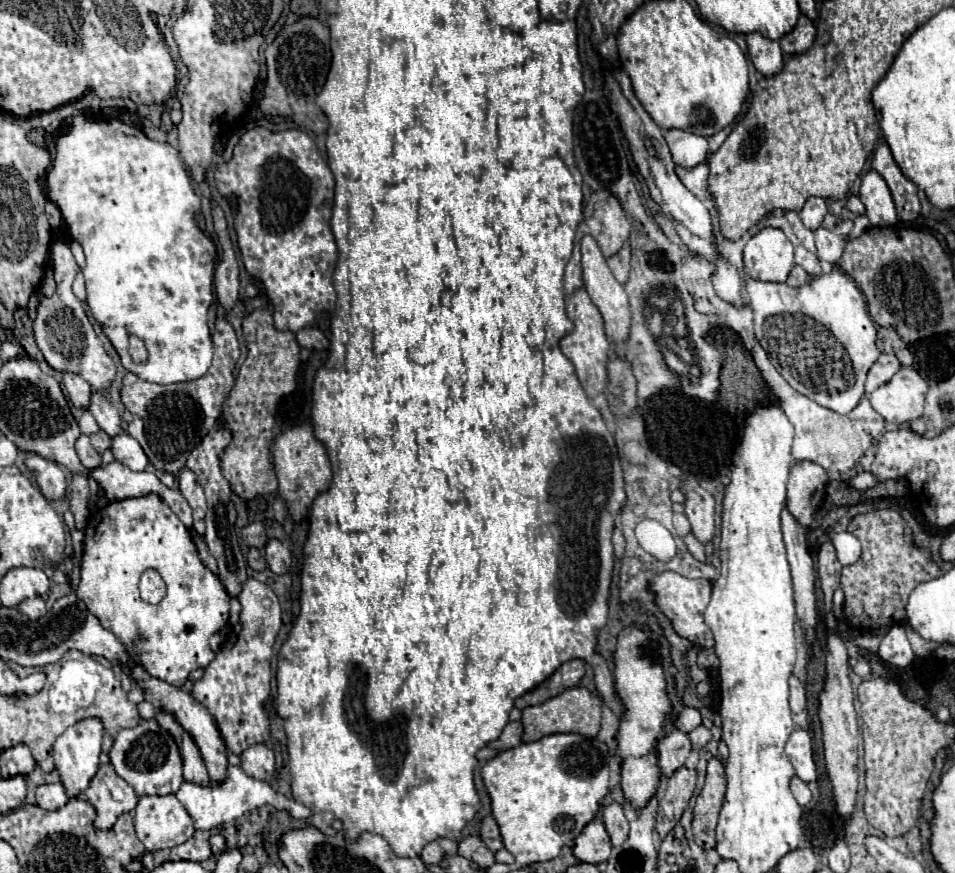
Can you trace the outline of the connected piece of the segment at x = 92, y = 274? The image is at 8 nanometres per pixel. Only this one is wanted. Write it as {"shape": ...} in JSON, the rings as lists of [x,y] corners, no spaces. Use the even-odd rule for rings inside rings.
{"shape":[[[74,116],[68,118],[68,130],[60,132],[54,140],[54,160],[52,160],[52,170],[46,176],[46,192],[48,198],[60,208],[64,222],[70,228],[70,234],[82,244],[84,254],[86,254],[86,268],[82,270],[84,278],[86,278],[86,304],[92,310],[94,318],[102,324],[104,334],[110,338],[110,342],[114,344],[114,348],[120,354],[120,360],[124,364],[124,368],[128,372],[138,374],[140,378],[148,380],[148,382],[156,382],[156,384],[174,384],[174,382],[188,382],[188,380],[198,380],[200,376],[206,374],[206,370],[210,368],[212,362],[212,354],[214,354],[214,346],[212,346],[212,338],[210,338],[210,330],[208,330],[208,311],[214,301],[214,292],[212,278],[214,278],[214,244],[210,238],[204,236],[204,232],[198,228],[196,224],[196,212],[200,212],[202,208],[202,200],[200,196],[192,190],[188,172],[184,170],[184,164],[180,160],[180,152],[176,148],[172,148],[170,144],[162,144],[162,142],[154,142],[150,140],[144,132],[136,130],[134,126],[128,126],[120,120],[90,120],[86,116]],[[126,330],[134,332],[148,350],[148,360],[144,364],[136,364],[130,358],[128,352],[128,336]]]}

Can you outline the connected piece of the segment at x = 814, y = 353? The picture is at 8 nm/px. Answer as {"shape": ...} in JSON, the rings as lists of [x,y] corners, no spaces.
{"shape":[[[834,266],[830,274],[822,274],[800,288],[760,280],[746,280],[746,292],[748,302],[754,310],[756,338],[768,352],[770,362],[780,366],[778,372],[784,376],[784,380],[800,394],[816,400],[820,406],[826,406],[838,414],[852,412],[864,396],[866,374],[880,356],[880,350],[876,346],[876,334],[880,326],[872,320],[866,298],[862,290],[856,286],[856,282]]]}

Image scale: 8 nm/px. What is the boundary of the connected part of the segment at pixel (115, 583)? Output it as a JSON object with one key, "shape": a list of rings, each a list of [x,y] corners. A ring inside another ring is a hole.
{"shape":[[[148,494],[142,498],[116,500],[104,508],[98,508],[88,516],[84,534],[84,556],[80,562],[80,582],[76,588],[76,596],[106,628],[112,628],[112,632],[116,632],[116,636],[120,636],[120,640],[124,640],[124,644],[128,644],[128,648],[132,648],[132,652],[136,652],[144,660],[144,670],[150,676],[160,678],[168,684],[184,686],[192,670],[206,668],[216,658],[208,640],[228,622],[230,600],[218,576],[200,562],[188,528],[158,496]],[[148,568],[158,570],[168,584],[164,600],[156,606],[142,602],[138,590],[140,576]]]}

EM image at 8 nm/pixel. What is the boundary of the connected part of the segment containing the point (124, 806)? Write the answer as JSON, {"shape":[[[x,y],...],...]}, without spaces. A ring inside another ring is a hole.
{"shape":[[[100,764],[84,796],[96,810],[94,826],[100,830],[110,830],[120,814],[132,812],[138,804],[132,786],[114,772],[112,764]]]}

